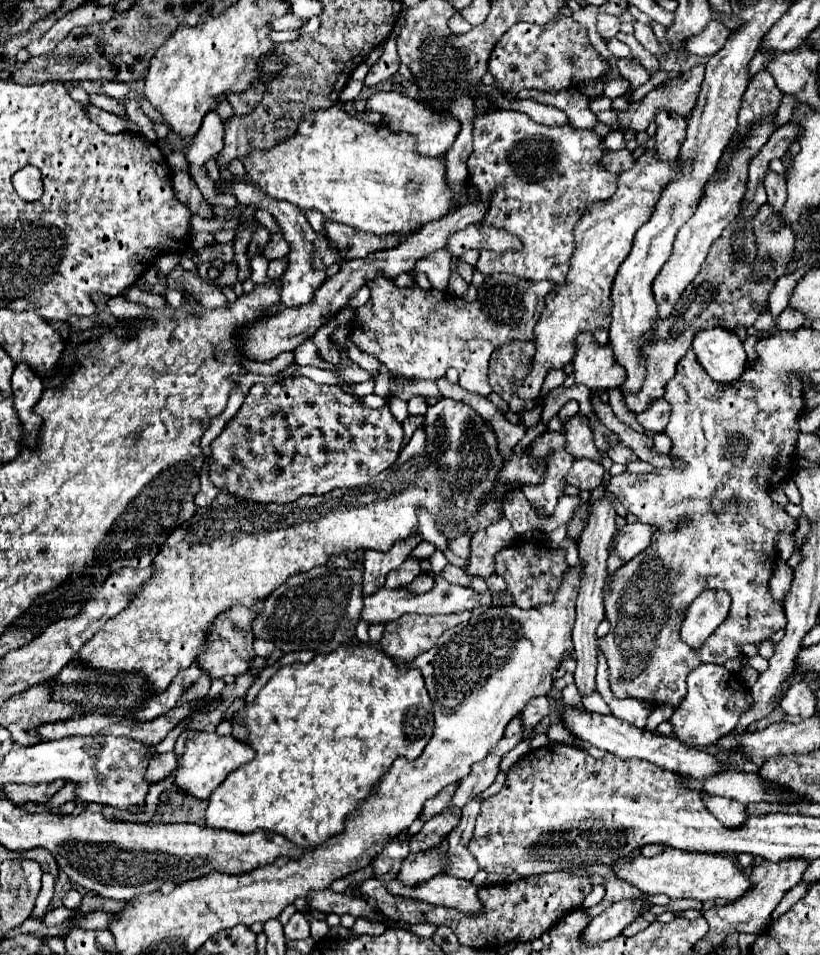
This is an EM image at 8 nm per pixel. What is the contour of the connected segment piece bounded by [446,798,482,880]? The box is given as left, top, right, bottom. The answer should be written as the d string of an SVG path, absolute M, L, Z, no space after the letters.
M472 798L464 810L462 810L462 820L458 824L458 828L450 834L450 852L448 852L448 862L446 862L446 874L454 876L454 878L464 878L464 880L472 880L474 874L480 870L478 862L474 862L474 856L468 852L468 842L470 842L470 834L474 830L474 822L476 816L480 812L480 800Z

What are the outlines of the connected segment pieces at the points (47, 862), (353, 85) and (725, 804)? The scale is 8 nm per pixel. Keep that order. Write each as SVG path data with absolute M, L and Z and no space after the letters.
M37 848L27 851L25 852L24 858L35 860L40 864L44 872L52 874L54 878L58 878L58 866L56 866L56 860L54 860L54 856L46 849Z
M348 80L348 86L346 86L346 90L342 90L342 100L354 100L354 98L358 98L358 94L362 92L362 88L364 88L364 82L358 82L358 80Z
M704 796L706 808L728 828L740 828L748 814L746 814L746 804L740 804L732 798L724 796Z

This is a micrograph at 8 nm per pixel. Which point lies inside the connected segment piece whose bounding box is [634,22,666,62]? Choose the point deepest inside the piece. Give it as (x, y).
(644, 33)

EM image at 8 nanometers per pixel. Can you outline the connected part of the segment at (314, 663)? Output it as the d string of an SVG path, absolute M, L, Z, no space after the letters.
M358 644L358 648L342 646L342 650L334 650L334 654L314 656L308 664L296 662L290 666L282 666L268 680L268 684L258 692L256 700L252 704L248 704L246 708L242 708L238 712L238 718L236 718L236 714L232 718L232 736L236 740L240 740L242 744L250 746L256 752L256 756L252 762L242 766L242 770L236 770L234 774L230 774L230 778L226 778L226 782L222 782L222 786L218 786L218 790L214 790L214 794L208 800L208 808L206 808L206 826L208 828L226 828L232 832L254 832L258 828L264 828L264 830L272 830L272 832L278 832L278 834L290 838L300 848L316 848L316 846L324 844L332 834L342 830L346 816L366 800L372 786L378 782L378 778L382 774L386 774L386 770L392 766L392 762L398 756L416 760L422 754L424 746L432 738L432 728L434 728L432 702L430 702L428 690L422 682L422 674L418 674L418 670L414 670L414 668L410 668L408 672L398 670L398 666L378 646L372 646L372 644Z

